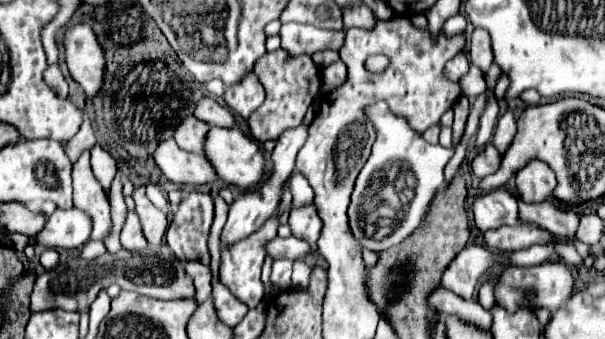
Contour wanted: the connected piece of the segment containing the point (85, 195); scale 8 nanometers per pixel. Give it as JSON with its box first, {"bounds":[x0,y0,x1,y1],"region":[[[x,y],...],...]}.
{"bounds":[72,150,110,240],"region":[[[84,150],[82,156],[74,162],[72,186],[74,186],[74,206],[94,216],[92,238],[102,240],[110,230],[110,206],[100,182],[92,174],[90,150]]]}

